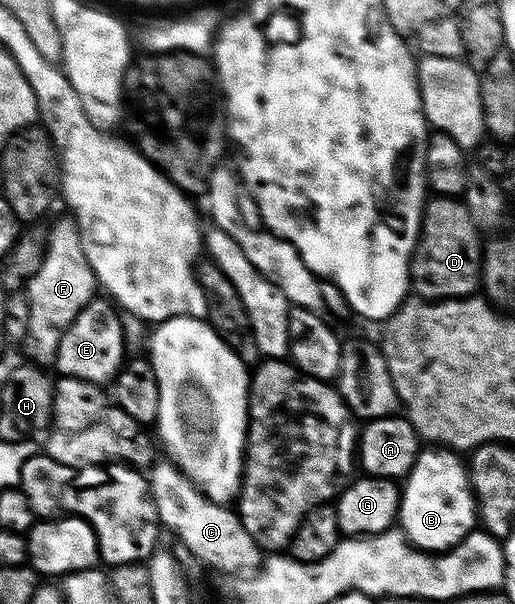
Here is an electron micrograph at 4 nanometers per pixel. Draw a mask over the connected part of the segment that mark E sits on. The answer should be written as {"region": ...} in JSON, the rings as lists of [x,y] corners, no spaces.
{"region":[[[96,298],[85,305],[81,314],[67,329],[57,346],[53,367],[59,376],[81,378],[100,386],[106,380],[114,381],[124,367],[123,360],[123,324],[119,321],[120,313],[116,305],[107,298]]]}

